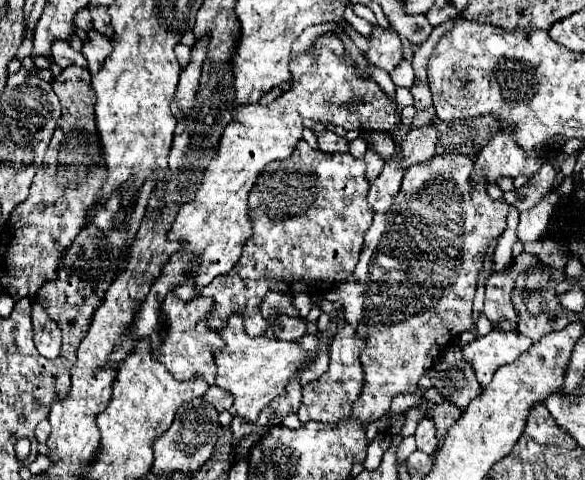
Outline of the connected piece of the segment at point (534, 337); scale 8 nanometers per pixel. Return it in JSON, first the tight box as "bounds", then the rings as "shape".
{"bounds":[512,272,552,342],"shape":[[[524,272],[518,276],[516,288],[514,288],[514,294],[512,294],[516,312],[518,312],[518,316],[520,316],[518,332],[522,332],[524,336],[528,336],[532,342],[540,342],[542,336],[546,336],[548,332],[552,332],[552,314],[548,314],[548,312],[544,312],[544,314],[540,314],[540,316],[530,316],[530,312],[526,314],[526,310],[524,310],[524,306],[522,306],[522,296],[520,296],[522,280],[524,280]]]}

